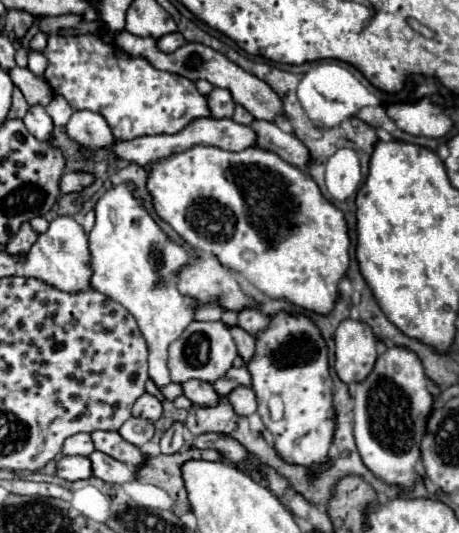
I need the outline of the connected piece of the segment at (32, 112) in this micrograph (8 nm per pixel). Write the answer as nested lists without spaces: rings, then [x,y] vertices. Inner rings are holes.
[[[31,106],[27,110],[27,116],[23,118],[27,130],[41,142],[49,142],[51,132],[53,132],[53,120],[45,112],[43,106]]]

